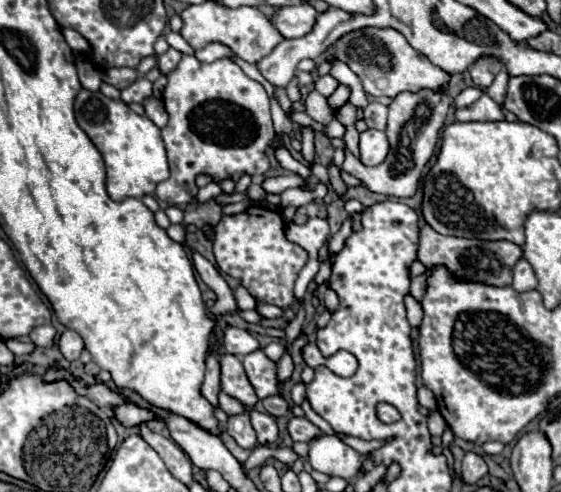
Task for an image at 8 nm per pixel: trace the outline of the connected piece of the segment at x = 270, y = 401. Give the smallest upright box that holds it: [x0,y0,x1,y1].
[262,396,290,416]

